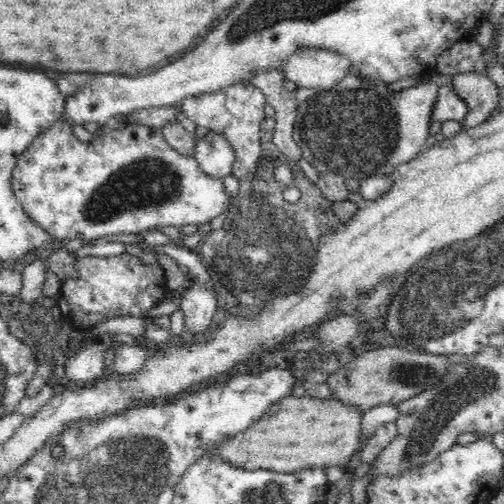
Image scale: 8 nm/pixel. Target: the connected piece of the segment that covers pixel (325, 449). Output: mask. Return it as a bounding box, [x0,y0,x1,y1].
[212,394,365,473]

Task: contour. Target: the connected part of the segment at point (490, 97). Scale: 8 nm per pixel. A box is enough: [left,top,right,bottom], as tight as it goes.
[452,72,499,128]

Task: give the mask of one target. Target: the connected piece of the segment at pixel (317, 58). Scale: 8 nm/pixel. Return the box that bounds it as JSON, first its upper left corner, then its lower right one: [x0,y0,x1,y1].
[283,49,353,88]

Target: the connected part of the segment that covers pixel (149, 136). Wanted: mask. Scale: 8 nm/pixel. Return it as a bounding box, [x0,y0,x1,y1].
[11,118,231,246]

